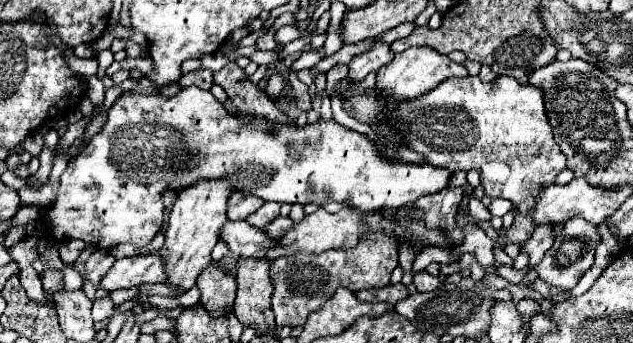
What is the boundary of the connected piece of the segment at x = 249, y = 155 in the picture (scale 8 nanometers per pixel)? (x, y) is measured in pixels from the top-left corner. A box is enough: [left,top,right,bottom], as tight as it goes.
[41,87,449,249]

